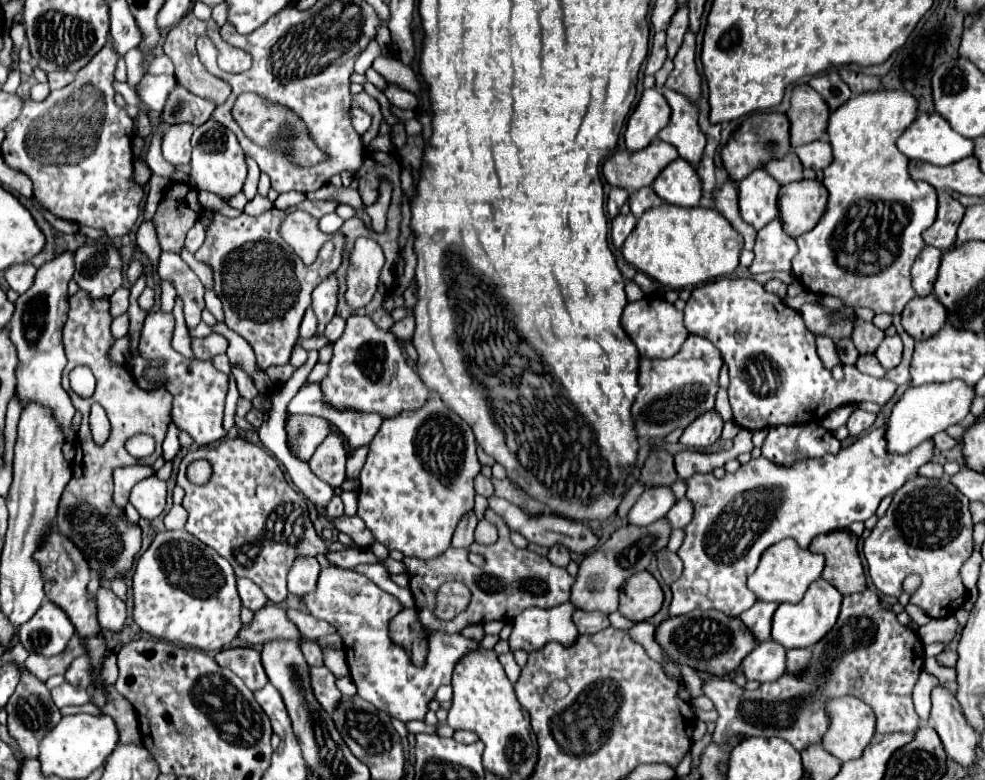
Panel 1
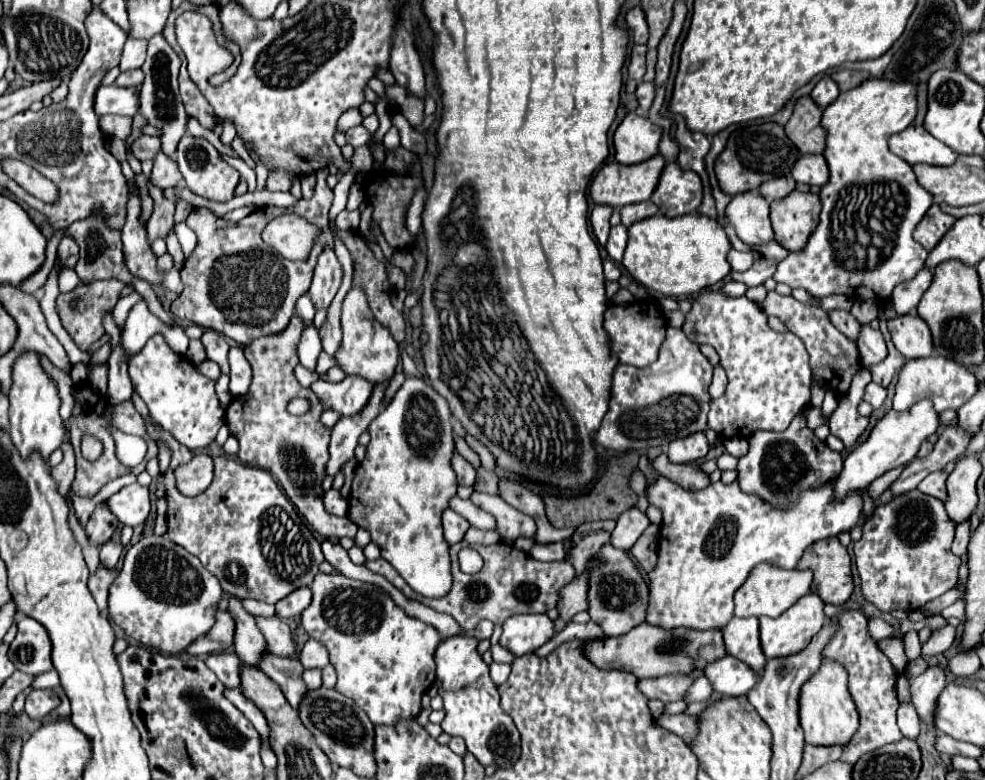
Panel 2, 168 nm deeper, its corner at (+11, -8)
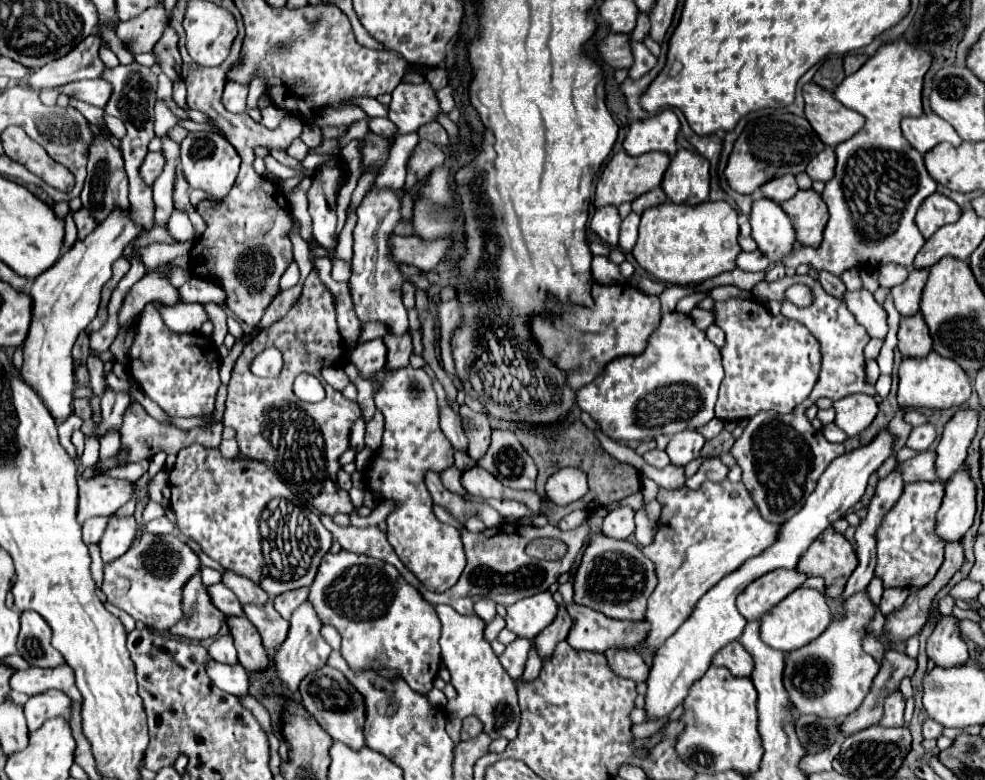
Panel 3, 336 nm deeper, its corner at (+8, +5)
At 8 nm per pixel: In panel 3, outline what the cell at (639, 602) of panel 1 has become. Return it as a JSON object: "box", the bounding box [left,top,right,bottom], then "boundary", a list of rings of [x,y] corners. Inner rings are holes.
{"box":[574,535,656,621],"boundary":[[[592,535],[582,563],[574,575],[574,603],[586,605],[612,619],[640,621],[646,613],[646,599],[656,587],[656,569],[652,561],[630,541],[618,541]]]}

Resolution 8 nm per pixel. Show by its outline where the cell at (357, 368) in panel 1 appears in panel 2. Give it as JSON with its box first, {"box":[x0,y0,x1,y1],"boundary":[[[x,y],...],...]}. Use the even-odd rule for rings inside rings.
{"box":[335,288,399,384],"boundary":[[[351,288],[349,294],[345,296],[341,328],[343,328],[343,340],[341,340],[339,350],[335,352],[335,362],[345,372],[345,376],[359,374],[371,384],[381,384],[381,382],[389,384],[399,362],[399,346],[391,338],[389,330],[383,328],[379,322],[375,322],[375,318],[371,316],[363,290]]]}

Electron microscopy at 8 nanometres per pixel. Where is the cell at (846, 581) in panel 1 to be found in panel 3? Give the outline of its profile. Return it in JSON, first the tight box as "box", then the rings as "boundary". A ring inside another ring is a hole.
{"box":[796,527,858,599],"boundary":[[[828,527],[800,557],[796,569],[808,577],[822,577],[826,581],[826,595],[836,599],[856,565],[858,559],[850,541]]]}

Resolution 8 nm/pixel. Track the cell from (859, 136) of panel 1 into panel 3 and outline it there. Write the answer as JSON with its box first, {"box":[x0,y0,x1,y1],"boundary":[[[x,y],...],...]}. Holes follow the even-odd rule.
{"box":[786,39,936,275],"boundary":[[[894,39],[878,51],[850,77],[834,89],[834,95],[848,109],[866,117],[860,133],[836,147],[836,175],[822,193],[830,221],[820,247],[798,247],[786,261],[786,267],[808,263],[818,271],[840,275],[852,267],[876,267],[890,261],[912,267],[924,237],[914,223],[920,203],[936,191],[936,181],[928,175],[922,155],[908,145],[900,131],[904,117],[922,115],[922,81],[932,63],[928,51]]]}

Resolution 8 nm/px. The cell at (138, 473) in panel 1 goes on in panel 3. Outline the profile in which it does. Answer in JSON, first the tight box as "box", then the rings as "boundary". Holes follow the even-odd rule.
{"box":[82,517,106,545],"boundary":[[[92,517],[88,519],[84,525],[82,525],[82,541],[86,545],[92,545],[92,543],[98,543],[104,529],[106,529],[106,517]]]}

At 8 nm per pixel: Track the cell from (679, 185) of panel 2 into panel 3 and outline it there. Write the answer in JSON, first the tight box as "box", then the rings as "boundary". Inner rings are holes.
{"box":[662,149,710,205],"boundary":[[[678,149],[662,179],[662,189],[672,203],[698,205],[708,201],[710,163],[688,149]]]}

